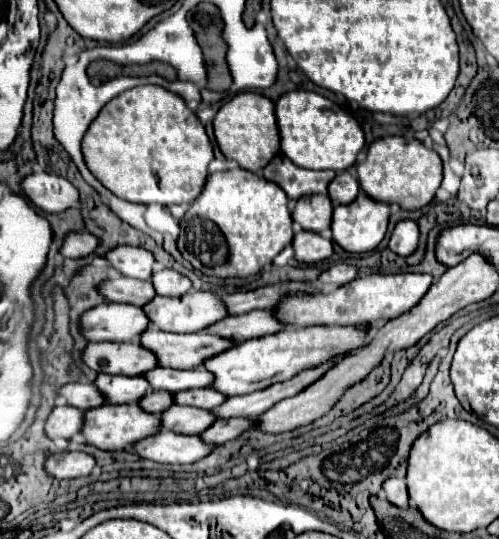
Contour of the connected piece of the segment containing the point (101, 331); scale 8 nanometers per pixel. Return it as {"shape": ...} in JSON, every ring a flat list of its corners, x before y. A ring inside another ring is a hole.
{"shape":[[104,302,82,314,80,334,88,342,138,342,148,324,142,308]]}

